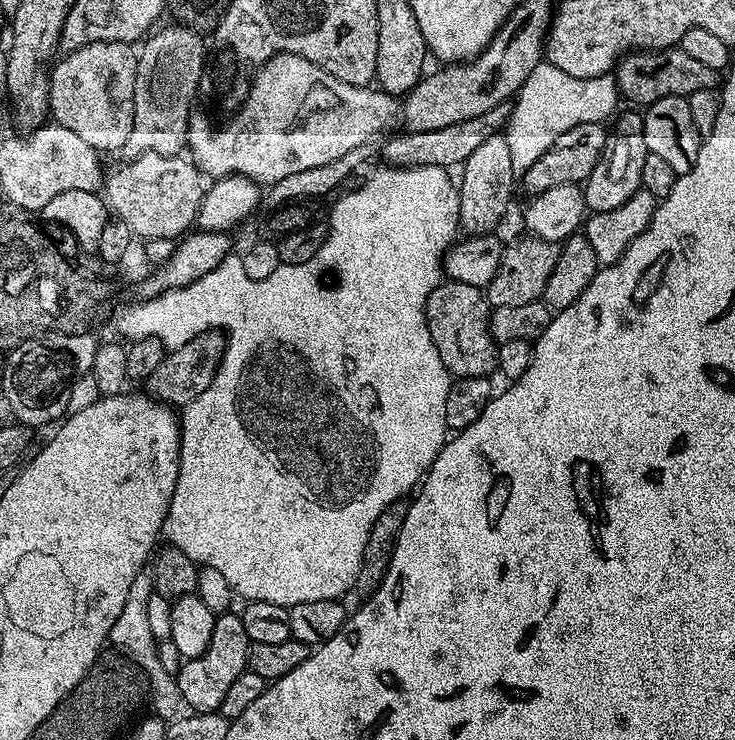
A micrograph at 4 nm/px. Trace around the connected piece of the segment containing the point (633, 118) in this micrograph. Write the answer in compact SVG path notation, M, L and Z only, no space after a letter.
M639 111L628 112L625 116L615 117L616 125L610 128L610 143L604 159L594 166L594 170L584 181L584 206L589 213L618 210L635 192L641 191L642 165L646 163L649 150L646 146L644 118Z

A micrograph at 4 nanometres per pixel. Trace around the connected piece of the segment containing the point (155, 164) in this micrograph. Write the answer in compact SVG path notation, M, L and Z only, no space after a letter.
M145 152L120 164L113 172L109 171L104 177L102 196L115 219L126 222L130 226L133 237L142 238L141 241L171 240L183 237L196 224L196 216L204 201L206 191L206 177L191 159L180 156L159 156L153 152Z

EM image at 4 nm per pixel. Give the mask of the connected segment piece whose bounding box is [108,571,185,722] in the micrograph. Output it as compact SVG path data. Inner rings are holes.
M147 571L140 572L138 578L134 578L134 583L130 586L130 594L126 594L126 606L122 606L122 614L118 614L118 622L114 622L114 626L110 630L108 644L115 651L133 660L144 671L146 684L150 689L150 708L152 704L153 710L156 711L153 713L166 722L171 718L179 717L185 703L178 690L175 675L167 673L162 668L162 662L159 661L158 642L154 638L154 633L150 631L150 618L146 618L146 602L150 602L153 594L151 575Z

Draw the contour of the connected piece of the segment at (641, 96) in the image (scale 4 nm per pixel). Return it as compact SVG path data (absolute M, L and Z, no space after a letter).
M679 46L656 51L637 50L630 52L616 65L614 75L619 95L623 99L625 96L626 99L640 104L636 106L647 106L671 96L687 98L698 90L715 89L718 84L718 74L714 70L710 70L710 66L682 54Z

